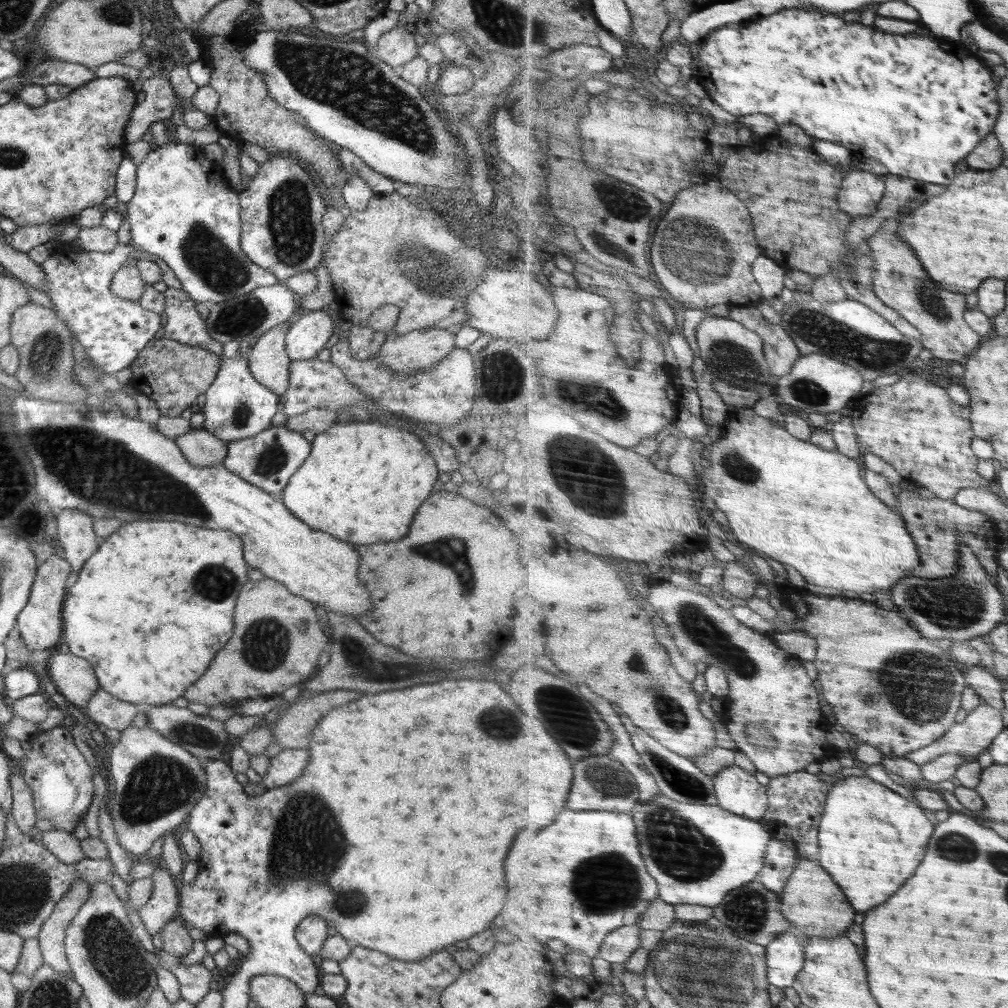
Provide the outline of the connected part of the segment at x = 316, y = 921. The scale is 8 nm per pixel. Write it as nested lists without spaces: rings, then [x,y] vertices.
[[[310,914],[296,927],[295,938],[308,956],[319,954],[324,941],[329,937],[328,924],[324,918]]]

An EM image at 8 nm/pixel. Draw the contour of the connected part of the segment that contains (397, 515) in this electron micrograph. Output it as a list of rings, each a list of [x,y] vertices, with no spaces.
[[[334,422],[324,432],[316,433],[310,456],[290,477],[282,490],[282,503],[306,525],[334,535],[354,546],[388,542],[406,536],[418,506],[434,492],[438,472],[426,443],[412,431],[398,425],[370,422]]]

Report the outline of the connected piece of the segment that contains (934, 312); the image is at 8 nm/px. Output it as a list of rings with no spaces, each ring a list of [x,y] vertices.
[[[882,229],[868,240],[868,244],[874,256],[876,295],[914,323],[924,334],[923,345],[934,357],[964,363],[981,348],[982,335],[965,317],[969,312],[968,295],[947,290],[938,284],[924,268],[922,260],[914,252],[914,247],[898,233]]]

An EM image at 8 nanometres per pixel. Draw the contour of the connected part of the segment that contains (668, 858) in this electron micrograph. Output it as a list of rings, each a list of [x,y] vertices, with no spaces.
[[[660,793],[656,795],[652,801],[646,801],[645,804],[640,804],[635,807],[635,811],[632,812],[634,820],[638,824],[638,840],[642,844],[642,856],[648,864],[648,870],[650,870],[650,875],[657,880],[661,886],[660,897],[662,900],[669,902],[670,904],[702,904],[704,906],[717,907],[724,901],[726,895],[732,892],[736,888],[744,886],[744,884],[749,884],[757,879],[760,875],[760,871],[764,869],[766,865],[766,855],[768,855],[768,845],[774,837],[770,825],[762,825],[761,821],[757,821],[751,818],[742,817],[730,810],[726,810],[720,805],[710,805],[710,804],[683,804],[678,800],[666,795],[666,793]]]

